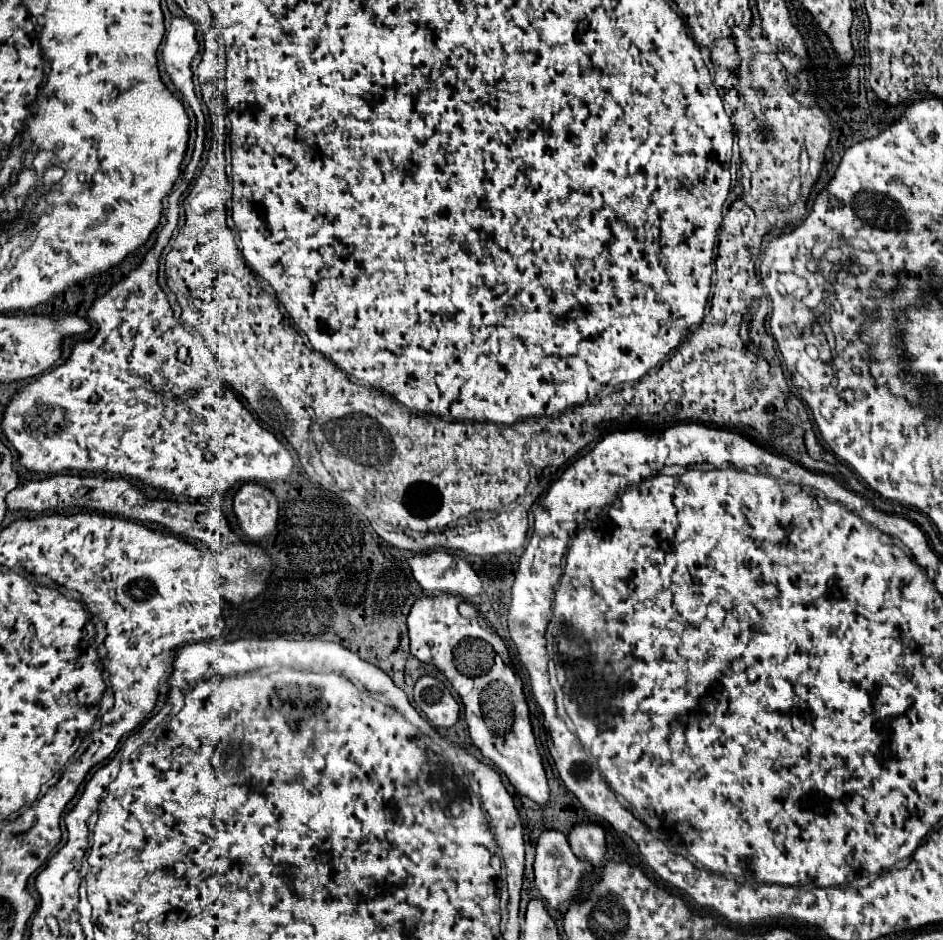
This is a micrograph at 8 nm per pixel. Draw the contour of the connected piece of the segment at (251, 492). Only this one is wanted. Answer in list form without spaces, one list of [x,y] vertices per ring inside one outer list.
[[[245,483],[237,491],[233,499],[233,511],[239,529],[249,543],[261,543],[269,533],[275,531],[279,517],[277,499],[269,489],[257,483]]]

